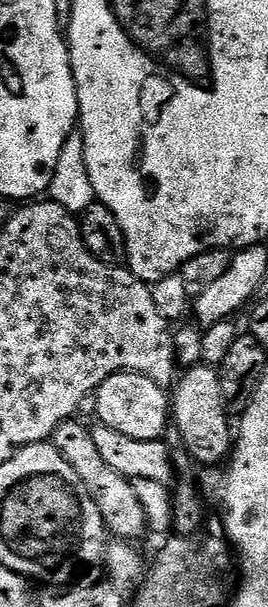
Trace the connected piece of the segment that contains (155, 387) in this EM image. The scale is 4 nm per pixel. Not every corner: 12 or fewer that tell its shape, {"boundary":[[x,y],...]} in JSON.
{"boundary":[[113,374],[93,400],[98,420],[129,439],[158,441],[173,417],[168,390]]}

